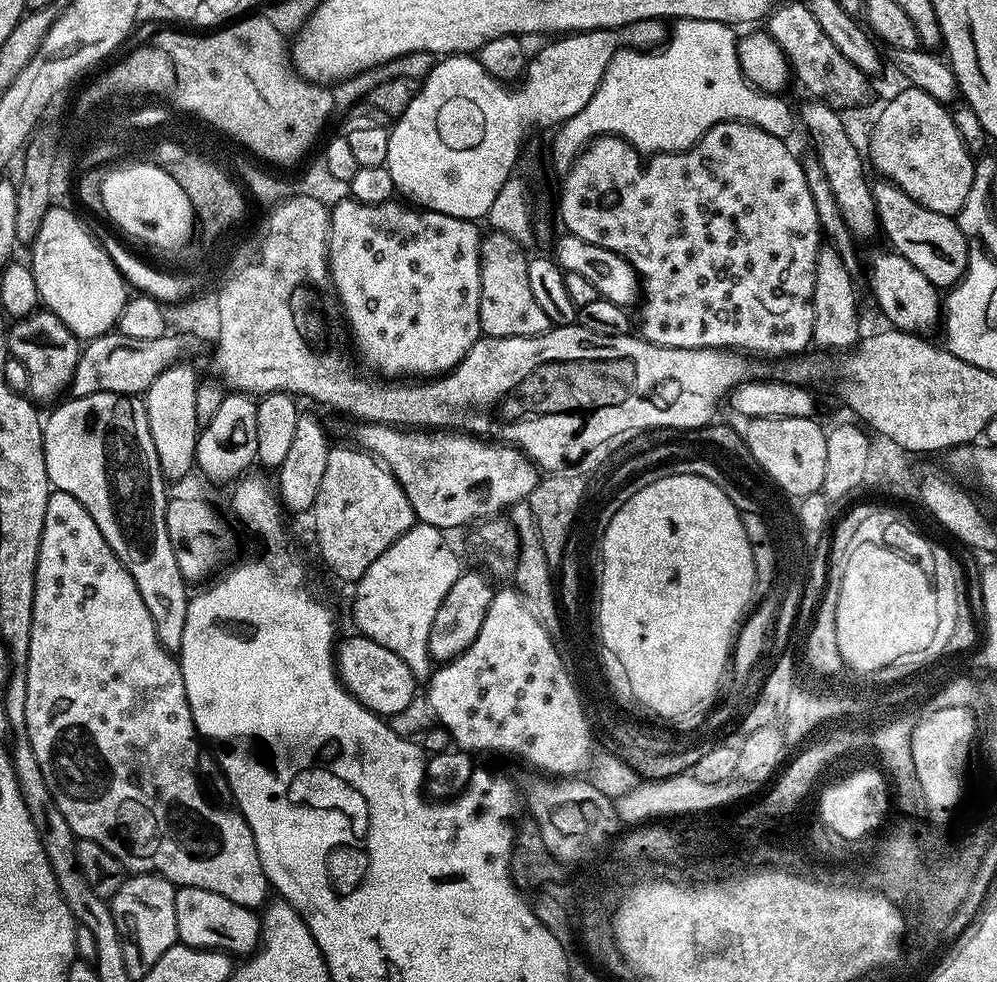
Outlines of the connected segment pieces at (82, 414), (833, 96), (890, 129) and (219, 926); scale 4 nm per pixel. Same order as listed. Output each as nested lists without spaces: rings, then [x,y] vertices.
[[[99,392],[93,396],[65,399],[57,403],[52,410],[43,421],[44,457],[49,485],[55,491],[78,498],[78,502],[86,506],[98,530],[102,530],[102,538],[106,538],[110,550],[114,550],[124,569],[134,578],[138,594],[142,594],[142,602],[146,602],[146,610],[150,610],[150,618],[154,618],[158,642],[167,652],[179,653],[182,630],[186,630],[190,591],[188,592],[189,585],[183,574],[178,570],[174,546],[170,542],[166,526],[164,512],[168,509],[169,497],[164,496],[166,481],[160,472],[154,438],[150,438],[150,426],[146,422],[143,399],[115,396],[113,392]]]
[[[807,3],[783,4],[772,9],[766,20],[766,31],[784,51],[791,75],[800,79],[800,84],[809,92],[809,97],[823,100],[834,109],[845,110],[844,108],[862,103],[868,96],[869,77],[858,70],[854,62],[846,59],[842,50],[838,50],[838,46],[830,42],[830,38],[826,38],[826,30],[818,26],[818,18],[810,14]]]
[[[905,86],[873,122],[872,133],[868,136],[866,156],[871,167],[873,164],[884,175],[881,177],[885,181],[896,184],[923,208],[929,208],[943,216],[955,217],[962,210],[976,173],[973,153],[966,149],[963,138],[952,121],[951,111],[938,103],[929,92],[911,86]]]
[[[177,887],[174,918],[179,943],[192,948],[211,948],[213,952],[227,952],[239,958],[255,953],[262,940],[261,917],[251,908],[238,906],[238,902],[230,898],[222,898],[222,894],[214,894],[214,890]]]

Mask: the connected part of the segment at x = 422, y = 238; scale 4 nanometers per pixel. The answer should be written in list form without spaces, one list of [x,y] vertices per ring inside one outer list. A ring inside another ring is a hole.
[[[351,198],[337,199],[331,205],[328,218],[328,275],[332,277],[334,295],[339,311],[348,319],[347,331],[350,340],[356,343],[365,369],[384,378],[435,378],[451,372],[467,352],[481,339],[480,330],[480,242],[482,232],[471,220],[450,218],[446,214],[421,210],[407,203],[389,202],[386,204],[363,204]]]

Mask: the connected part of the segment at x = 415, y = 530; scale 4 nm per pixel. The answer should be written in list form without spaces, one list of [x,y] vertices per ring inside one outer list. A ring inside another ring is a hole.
[[[420,521],[403,532],[355,583],[356,592],[350,606],[353,627],[361,631],[362,624],[368,624],[370,632],[378,632],[371,640],[399,657],[400,652],[428,652],[436,612],[462,573],[462,566],[447,540],[444,532]],[[360,606],[362,620],[358,618]]]

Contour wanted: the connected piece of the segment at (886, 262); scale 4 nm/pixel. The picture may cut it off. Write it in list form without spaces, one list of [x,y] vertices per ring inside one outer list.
[[[887,250],[888,252],[880,252],[872,260],[872,273],[869,274],[868,280],[872,283],[872,296],[876,299],[878,307],[884,311],[884,316],[889,321],[891,327],[898,328],[902,332],[915,332],[917,334],[928,334],[932,327],[939,325],[942,320],[942,296],[939,296],[937,285],[931,284],[926,278],[926,274],[922,274],[922,270],[918,270],[918,266],[910,266],[910,262],[906,262],[906,258],[902,258],[899,252],[895,250]]]

